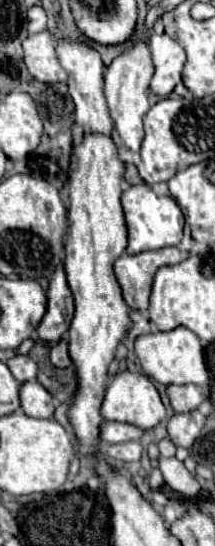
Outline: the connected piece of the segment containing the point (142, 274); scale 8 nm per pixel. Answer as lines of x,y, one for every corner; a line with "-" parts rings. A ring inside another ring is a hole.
177,247
143,251
137,255
121,255
115,261
115,277
123,289
123,299
131,309
147,309
153,275
163,265
177,265
183,253

